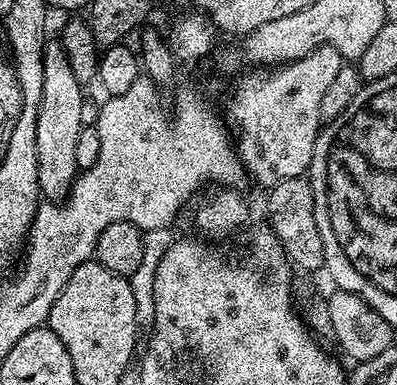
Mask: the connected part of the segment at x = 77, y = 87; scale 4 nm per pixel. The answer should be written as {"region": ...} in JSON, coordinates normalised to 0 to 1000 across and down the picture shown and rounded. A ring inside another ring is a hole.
{"region":[[[149,109],[113,119],[106,158],[106,252],[91,306],[91,395],[96,397],[96,481],[101,504],[121,522],[156,522],[176,501],[194,452],[196,345],[217,325],[207,218],[176,179],[166,138]]]}

